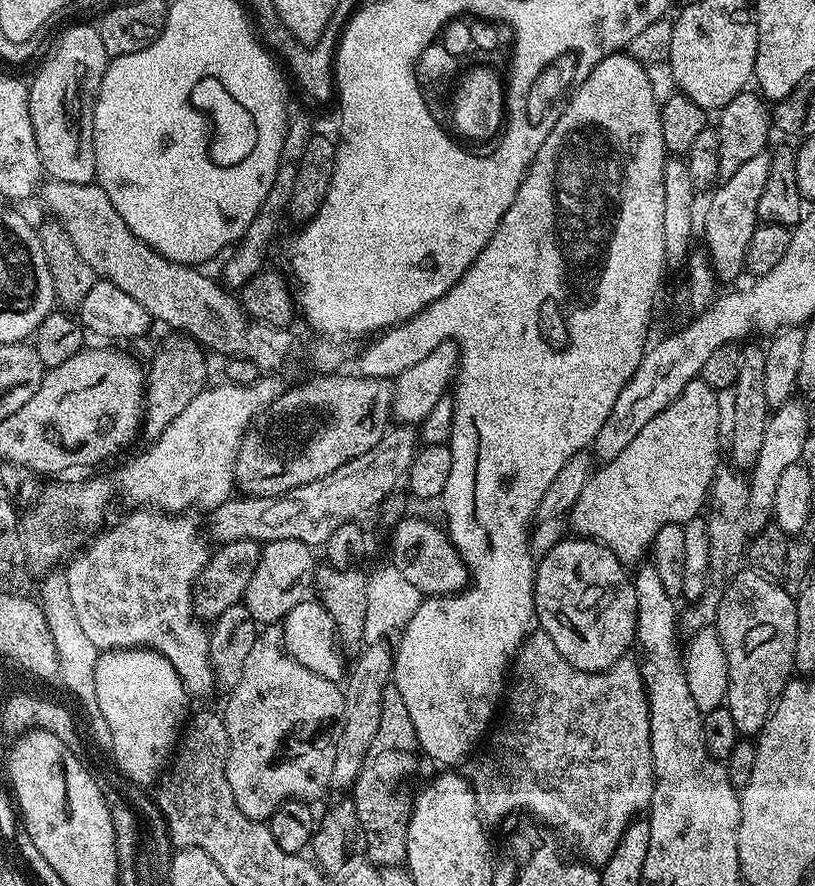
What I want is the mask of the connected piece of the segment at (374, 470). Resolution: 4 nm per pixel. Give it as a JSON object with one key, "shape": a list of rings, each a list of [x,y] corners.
{"shape":[[[397,423],[389,427],[378,446],[370,446],[366,454],[348,460],[338,470],[326,474],[326,478],[306,482],[281,496],[240,494],[222,502],[211,511],[208,524],[206,520],[207,535],[216,539],[217,545],[254,540],[263,546],[294,538],[310,546],[322,546],[338,526],[359,521],[359,516],[371,508],[379,509],[387,496],[401,487],[421,444],[419,431],[413,425]]]}

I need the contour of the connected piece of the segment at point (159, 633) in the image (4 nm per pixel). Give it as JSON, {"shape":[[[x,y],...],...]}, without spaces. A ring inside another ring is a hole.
{"shape":[[[147,506],[129,512],[132,513],[130,513],[125,520],[118,521],[113,528],[108,526],[97,532],[95,536],[91,537],[87,547],[77,551],[75,555],[67,561],[67,564],[69,564],[68,568],[66,567],[66,575],[68,577],[68,585],[70,586],[70,602],[74,606],[74,614],[78,614],[78,622],[82,625],[82,631],[90,637],[90,642],[94,642],[96,648],[101,650],[111,650],[114,648],[151,648],[153,652],[157,652],[166,657],[170,662],[170,666],[174,666],[174,670],[178,670],[178,674],[182,678],[184,688],[187,690],[189,697],[208,696],[212,691],[217,691],[218,685],[216,682],[216,675],[212,669],[212,663],[210,662],[210,632],[206,627],[205,621],[197,616],[196,605],[194,603],[194,589],[197,587],[200,573],[204,571],[204,567],[207,566],[210,559],[210,547],[208,548],[209,541],[202,531],[201,521],[199,524],[199,522],[192,517],[192,514],[161,512]]]}

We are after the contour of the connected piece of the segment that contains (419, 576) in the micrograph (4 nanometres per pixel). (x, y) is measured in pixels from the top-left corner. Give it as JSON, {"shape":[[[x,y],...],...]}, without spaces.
{"shape":[[[407,518],[402,523],[393,527],[392,556],[390,562],[403,574],[410,586],[414,586],[421,597],[447,596],[455,594],[469,583],[468,567],[457,552],[448,533],[443,527],[435,528],[428,520],[414,520]]]}

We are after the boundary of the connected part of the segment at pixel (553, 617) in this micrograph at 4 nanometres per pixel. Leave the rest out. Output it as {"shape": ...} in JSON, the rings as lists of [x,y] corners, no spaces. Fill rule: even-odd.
{"shape":[[[565,538],[539,557],[534,602],[539,627],[578,670],[605,672],[636,644],[636,585],[625,564],[598,540]]]}

